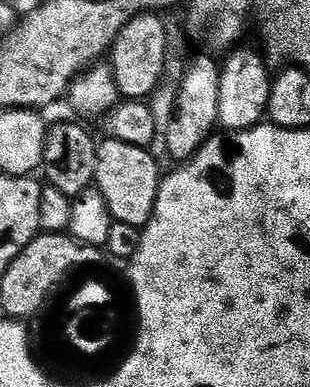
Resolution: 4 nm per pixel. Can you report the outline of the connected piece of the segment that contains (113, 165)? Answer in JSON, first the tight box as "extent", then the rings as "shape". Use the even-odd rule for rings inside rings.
{"extent":[95,137,162,229],"shape":[[[108,137],[104,141],[96,149],[98,169],[95,186],[102,193],[115,222],[143,229],[148,226],[154,205],[160,197],[162,170],[151,150],[123,143],[116,138]]]}

